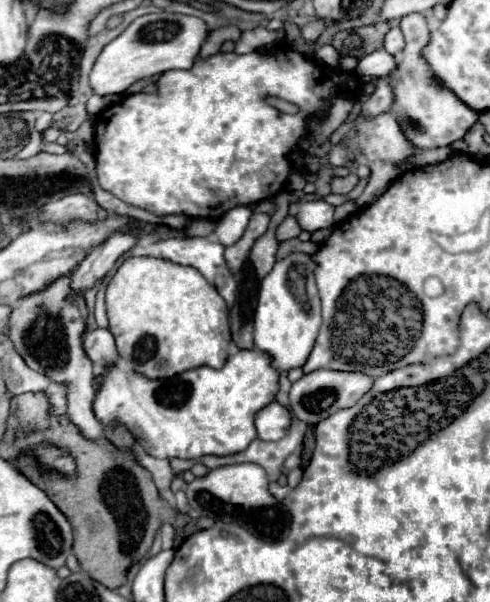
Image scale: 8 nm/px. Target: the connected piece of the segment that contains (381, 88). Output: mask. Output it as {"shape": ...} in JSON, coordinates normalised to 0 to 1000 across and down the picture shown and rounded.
{"shape":[[[794,126],[769,130],[765,153],[753,156],[745,169],[737,169],[737,196],[765,196],[790,186],[802,176],[802,169],[806,169],[806,159],[802,159],[802,143]]]}

